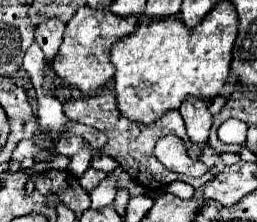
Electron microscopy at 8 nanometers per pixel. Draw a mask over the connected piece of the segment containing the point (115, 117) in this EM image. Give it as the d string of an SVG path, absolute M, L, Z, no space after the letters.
M103 89L101 93L91 95L91 97L81 97L81 99L71 99L71 101L67 101L67 103L63 105L63 113L65 113L69 119L77 121L77 123L91 125L91 127L95 127L97 131L103 131L103 133L109 137L109 141L107 141L105 149L99 151L99 153L105 153L105 155L113 157L139 185L143 185L143 187L149 189L149 191L163 189L165 185L169 185L169 183L173 183L173 181L177 181L177 179L189 183L189 185L193 185L195 189L199 189L199 187L203 187L205 183L209 183L209 179L213 179L211 173L207 173L207 175L203 175L203 177L197 177L197 179L195 179L195 177L189 177L189 175L173 173L173 171L169 171L163 163L159 163L159 159L153 155L153 147L155 147L157 139L163 137L163 135L175 133L177 137L181 137L181 139L187 143L189 155L191 155L193 159L199 159L199 155L201 155L201 151L203 151L203 145L193 145L193 143L189 141L189 137L187 137L187 133L185 133L185 123L183 123L183 119L181 119L181 115L179 115L177 109L167 111L159 121L155 121L155 123L151 123L151 125L143 125L143 123L137 123L137 121L131 121L131 119L123 117L121 111L117 109L115 91L113 91L113 89Z

